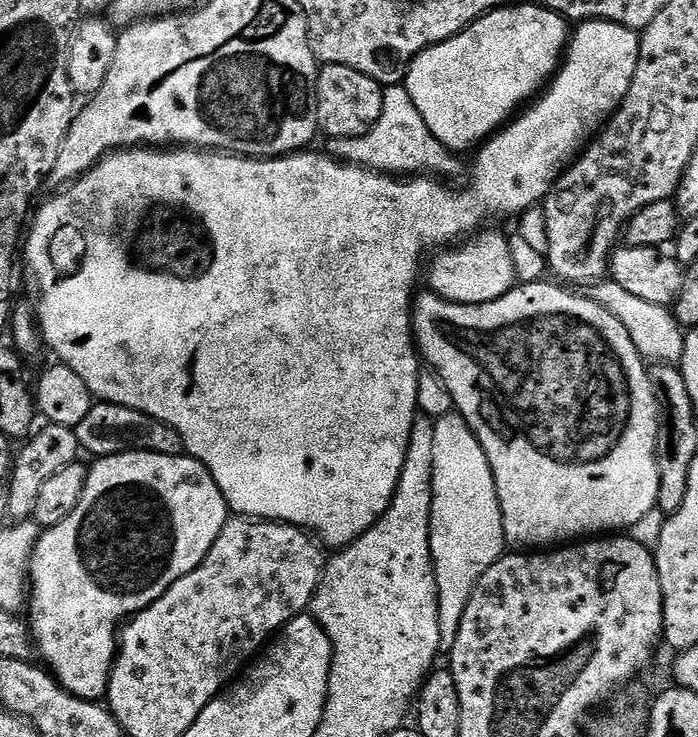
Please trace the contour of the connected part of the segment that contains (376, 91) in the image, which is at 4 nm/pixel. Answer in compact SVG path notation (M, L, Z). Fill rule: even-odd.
M325 64L316 74L316 122L328 138L358 138L382 115L384 88L374 78L350 70L350 66Z

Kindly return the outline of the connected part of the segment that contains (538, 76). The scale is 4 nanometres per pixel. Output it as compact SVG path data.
M513 3L510 8L495 8L482 18L478 18L456 36L446 42L422 50L408 63L402 87L414 98L418 114L426 118L430 134L438 138L453 153L461 154L467 148L480 144L491 132L496 132L531 96L536 96L544 88L544 83L556 72L564 43L568 40L569 21L554 10L528 4Z

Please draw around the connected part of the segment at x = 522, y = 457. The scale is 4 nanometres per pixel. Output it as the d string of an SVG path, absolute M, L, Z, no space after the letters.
M547 282L532 284L521 283L519 286L510 289L502 298L498 298L494 302L486 302L485 304L455 304L449 300L443 300L441 296L436 295L436 293L431 290L424 290L424 293L421 291L412 301L412 334L419 355L422 357L423 363L438 377L439 382L444 384L445 389L449 392L450 398L455 404L455 411L470 426L470 430L478 438L478 442L482 446L482 450L490 462L490 470L494 474L496 493L498 494L498 502L502 510L504 539L516 550L548 550L553 546L564 546L569 542L580 542L585 538L599 537L601 534L616 534L621 530L632 530L628 528L634 527L635 524L642 523L651 512L654 512L656 508L656 499L658 498L658 462L656 461L656 450L658 447L658 437L662 432L662 420L661 417L660 420L656 417L656 408L658 412L656 389L652 387L650 372L646 367L644 357L640 355L640 351L634 346L630 334L626 334L626 326L622 326L622 322L618 322L618 318L614 318L614 314L610 314L610 310L598 306L598 302L594 302L587 295L579 296L579 294L576 293L579 291L569 290L567 287L561 286L556 282L552 282L554 284L546 283Z

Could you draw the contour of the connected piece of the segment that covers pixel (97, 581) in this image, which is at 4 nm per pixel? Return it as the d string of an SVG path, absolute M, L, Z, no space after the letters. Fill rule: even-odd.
M123 452L113 456L101 456L91 461L86 478L86 490L82 490L82 498L78 498L78 506L58 526L43 529L40 533L40 541L36 543L36 549L32 555L30 565L30 608L32 613L26 616L26 623L32 633L35 651L39 659L50 669L57 682L72 696L79 700L91 700L100 702L108 695L108 679L112 673L112 663L116 660L118 651L118 626L123 625L129 618L136 616L146 606L158 602L178 578L186 578L190 570L194 570L210 554L210 546L222 534L230 519L230 509L222 490L214 482L214 478L208 472L207 466L201 460L193 456L167 456L166 454L154 454L153 452Z

